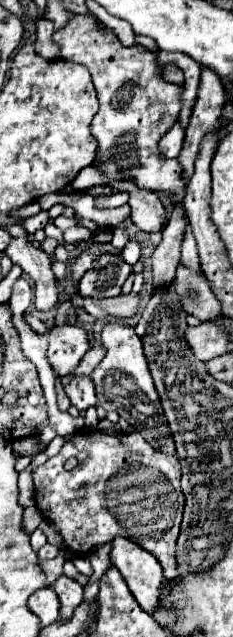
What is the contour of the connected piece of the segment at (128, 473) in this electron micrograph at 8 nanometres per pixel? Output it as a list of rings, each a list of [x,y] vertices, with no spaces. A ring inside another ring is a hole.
[[[84,430],[74,434],[54,458],[50,458],[34,472],[34,486],[38,510],[46,520],[56,524],[66,550],[70,550],[72,554],[86,556],[96,546],[106,544],[116,536],[124,536],[128,540],[134,540],[138,546],[146,548],[150,554],[158,558],[158,562],[164,568],[166,580],[174,580],[178,576],[174,552],[182,522],[184,494],[180,490],[180,462],[176,456],[166,456],[164,452],[154,450],[142,436],[110,436],[98,430]],[[72,456],[78,460],[78,466],[74,470],[66,470],[64,462]]]

